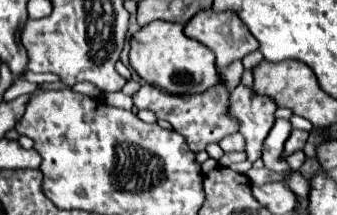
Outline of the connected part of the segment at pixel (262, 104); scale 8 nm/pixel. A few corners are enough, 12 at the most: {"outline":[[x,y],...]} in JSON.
{"outline":[[237,85],[231,115],[247,141],[247,161],[261,157],[261,145],[275,123],[277,105]]}

